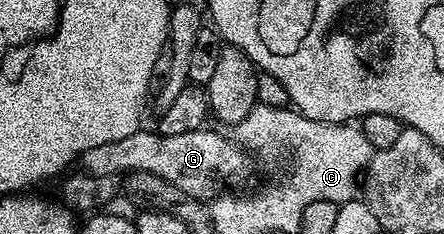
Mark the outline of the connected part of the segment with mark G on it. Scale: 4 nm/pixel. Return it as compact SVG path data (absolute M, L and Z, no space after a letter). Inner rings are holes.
M142 129L131 137L119 137L119 141L107 141L107 145L95 145L79 157L79 167L86 175L124 176L130 171L155 173L163 181L183 189L183 193L202 201L212 201L226 190L228 183L245 183L253 175L253 167L245 163L246 152L224 139L215 131L202 129L191 133L162 135L156 130Z

